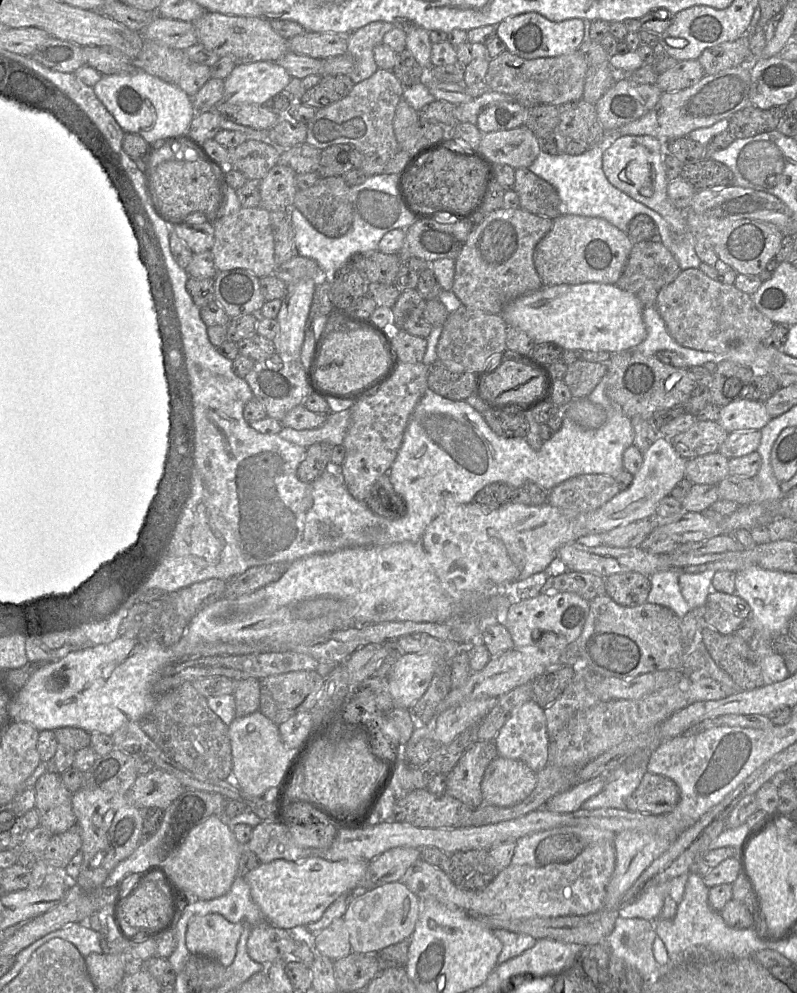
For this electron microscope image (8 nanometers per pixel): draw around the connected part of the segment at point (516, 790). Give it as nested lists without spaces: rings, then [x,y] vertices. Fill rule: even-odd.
[[[497,756],[487,766],[482,779],[484,803],[499,807],[518,804],[534,790],[536,774],[522,761]]]

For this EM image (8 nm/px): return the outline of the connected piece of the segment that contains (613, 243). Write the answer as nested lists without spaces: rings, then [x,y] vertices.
[[[560,215],[553,219],[550,231],[537,243],[533,253],[535,269],[543,286],[583,283],[615,284],[631,252],[633,243],[628,235],[600,217]]]

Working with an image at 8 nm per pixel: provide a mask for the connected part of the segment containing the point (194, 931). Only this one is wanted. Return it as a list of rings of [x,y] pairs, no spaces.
[[[215,913],[195,915],[188,922],[185,944],[191,955],[209,957],[229,967],[235,959],[243,928],[252,930],[245,920],[233,924]]]

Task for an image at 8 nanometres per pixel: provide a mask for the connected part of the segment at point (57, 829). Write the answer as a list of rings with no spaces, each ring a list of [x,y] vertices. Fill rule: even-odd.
[[[46,771],[35,783],[35,808],[40,825],[53,835],[68,831],[77,824],[72,808],[72,793],[64,785],[61,774]]]

